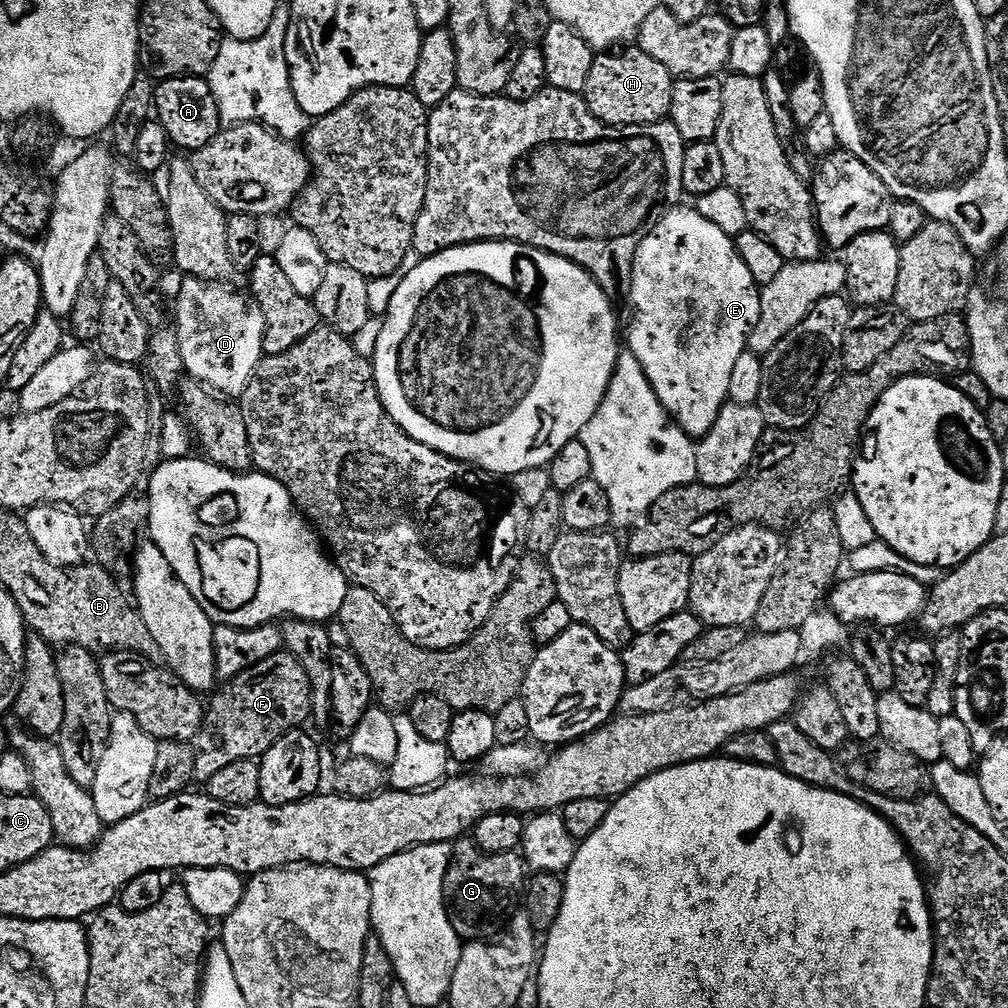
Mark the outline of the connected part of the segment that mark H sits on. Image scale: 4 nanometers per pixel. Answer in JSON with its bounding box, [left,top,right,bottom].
[582,46,674,128]

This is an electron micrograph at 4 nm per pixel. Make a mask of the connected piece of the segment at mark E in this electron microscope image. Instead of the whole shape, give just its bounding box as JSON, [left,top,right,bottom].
[626,206,761,438]

